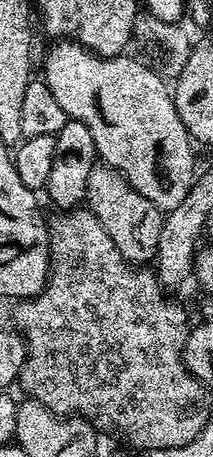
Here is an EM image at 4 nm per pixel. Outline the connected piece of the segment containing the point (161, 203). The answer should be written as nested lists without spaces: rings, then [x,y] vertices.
[[[58,39],[50,44],[53,45],[45,56],[45,85],[51,94],[55,94],[68,119],[83,122],[83,126],[91,130],[100,163],[122,172],[127,182],[131,182],[131,186],[135,186],[135,190],[139,190],[139,194],[143,194],[143,198],[161,209],[162,213],[175,210],[175,206],[187,198],[195,179],[195,171],[193,152],[189,149],[189,132],[177,116],[170,85],[163,79],[162,73],[158,69],[157,73],[155,69],[148,68],[143,61],[136,60],[130,54],[94,56],[74,40]]]

